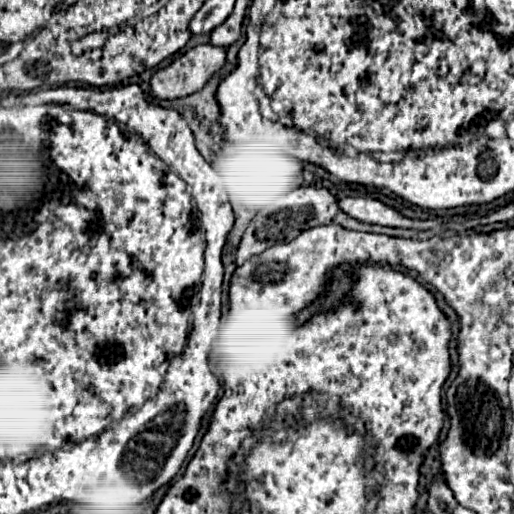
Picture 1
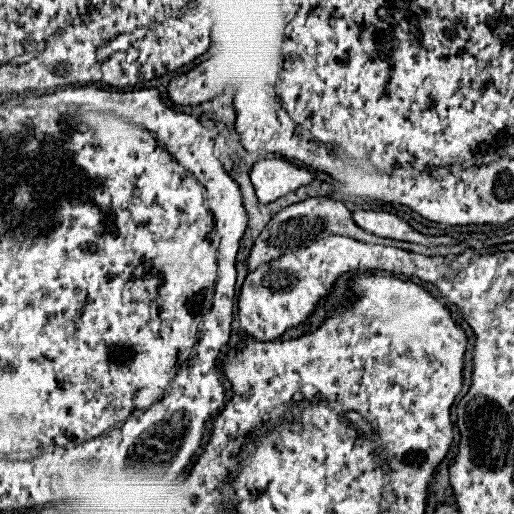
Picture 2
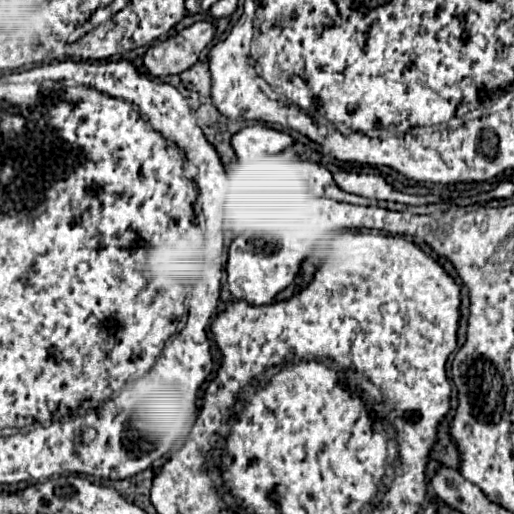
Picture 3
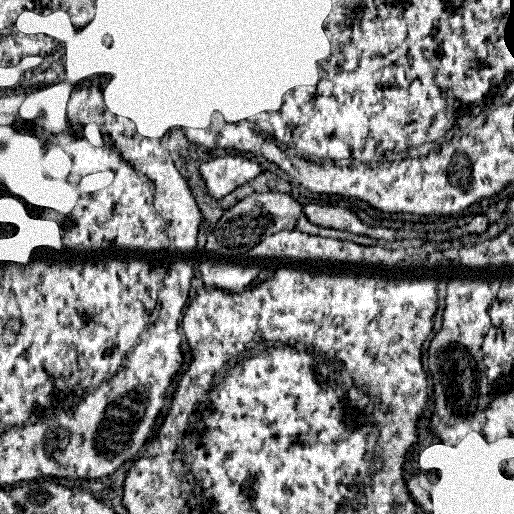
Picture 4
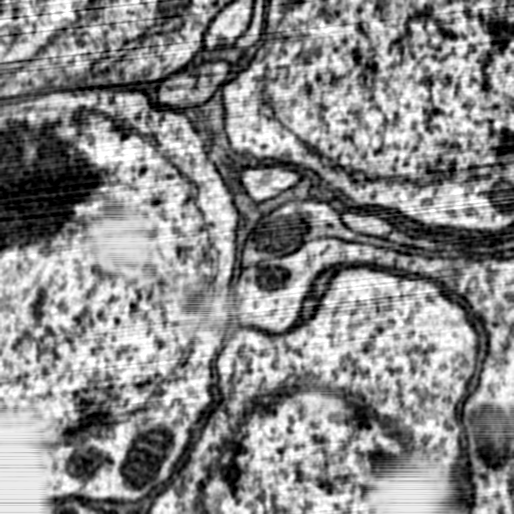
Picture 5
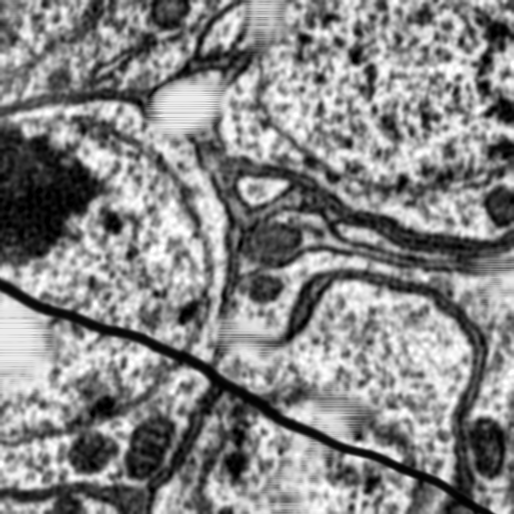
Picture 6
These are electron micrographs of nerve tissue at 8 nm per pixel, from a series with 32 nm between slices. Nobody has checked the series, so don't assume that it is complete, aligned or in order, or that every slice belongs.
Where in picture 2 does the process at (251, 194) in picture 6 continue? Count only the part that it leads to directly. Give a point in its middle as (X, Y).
(273, 179)

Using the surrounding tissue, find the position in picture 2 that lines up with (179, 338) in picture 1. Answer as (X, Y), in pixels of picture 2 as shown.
(190, 342)

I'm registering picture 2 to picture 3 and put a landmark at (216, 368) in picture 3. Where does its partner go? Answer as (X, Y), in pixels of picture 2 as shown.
(222, 401)

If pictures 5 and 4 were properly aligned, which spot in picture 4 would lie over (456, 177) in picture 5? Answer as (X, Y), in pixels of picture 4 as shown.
(412, 157)

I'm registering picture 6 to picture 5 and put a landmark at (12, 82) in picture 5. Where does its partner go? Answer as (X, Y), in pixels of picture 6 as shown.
(8, 91)

